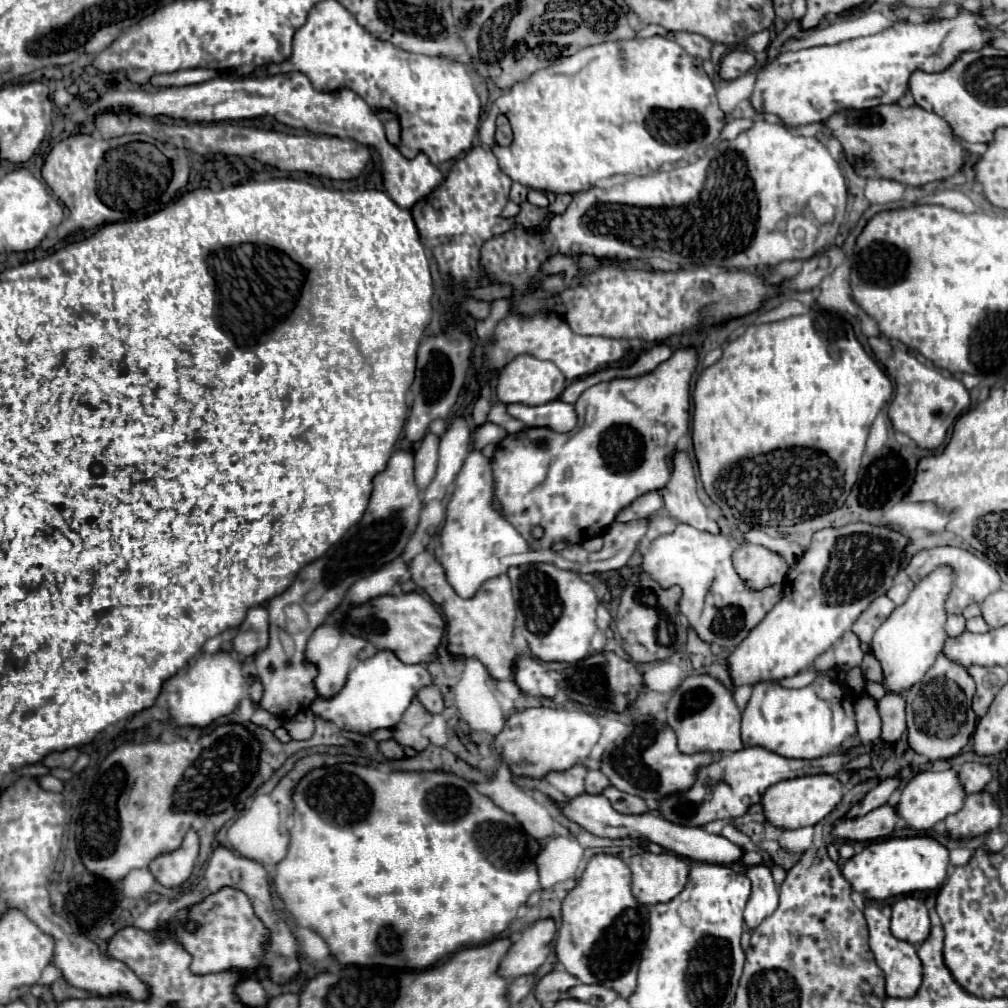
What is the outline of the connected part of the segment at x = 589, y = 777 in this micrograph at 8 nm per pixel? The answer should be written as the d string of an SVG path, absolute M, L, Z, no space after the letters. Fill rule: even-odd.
M588 771L586 773L586 793L602 793L604 787L608 787L608 777L600 771Z

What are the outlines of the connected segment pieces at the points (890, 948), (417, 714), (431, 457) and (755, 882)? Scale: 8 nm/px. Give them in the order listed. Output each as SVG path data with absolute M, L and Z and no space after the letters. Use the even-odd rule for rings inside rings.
M866 907L864 917L868 921L870 947L874 951L876 963L886 975L886 995L888 997L904 997L904 999L914 997L918 993L920 981L922 981L922 961L920 961L914 945L904 939L898 939L890 933L890 919L886 915L882 915L882 911L878 907Z
M418 699L412 701L412 705L408 707L408 711L404 713L402 721L392 729L394 739L400 745L408 745L414 747L416 751L424 751L428 747L428 737L422 735L422 729L432 721L432 715L420 705Z
M428 433L414 453L414 479L418 491L424 491L436 473L440 437Z
M766 865L746 867L746 877L752 881L752 893L746 903L744 921L750 929L756 929L778 907L778 891L774 887L772 873Z

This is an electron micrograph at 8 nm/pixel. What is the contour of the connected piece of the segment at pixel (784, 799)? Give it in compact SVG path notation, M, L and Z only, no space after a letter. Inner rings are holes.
M808 775L798 779L780 781L766 789L762 795L762 813L766 821L778 829L800 829L822 821L842 799L842 783L832 775Z

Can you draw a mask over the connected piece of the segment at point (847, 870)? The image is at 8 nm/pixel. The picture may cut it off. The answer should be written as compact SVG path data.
M932 837L886 839L870 843L866 849L848 859L842 867L842 875L856 893L862 893L870 901L882 901L914 891L928 891L940 887L948 877L948 849Z

